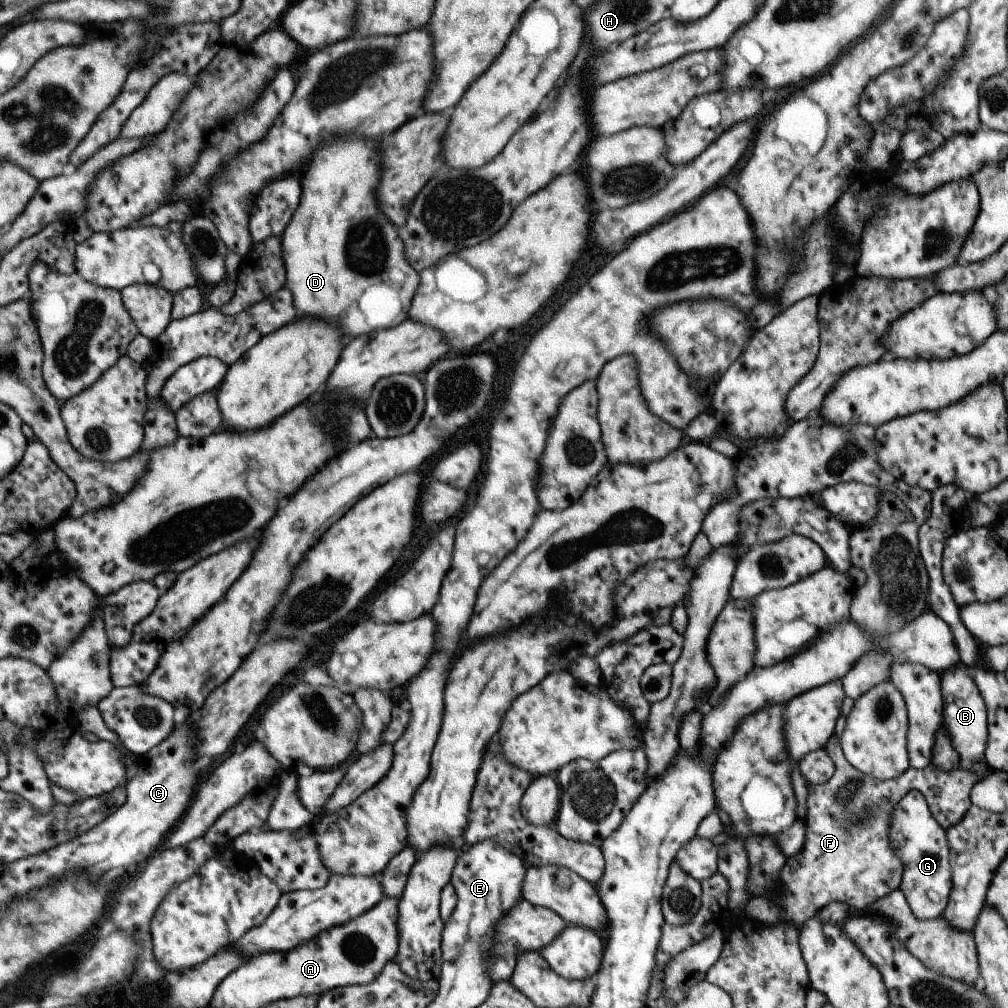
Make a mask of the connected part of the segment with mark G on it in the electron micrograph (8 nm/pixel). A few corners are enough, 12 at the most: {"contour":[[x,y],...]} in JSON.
{"contour":[[923,795],[895,803],[886,835],[898,889],[918,919],[937,918],[952,885],[944,828]]}

